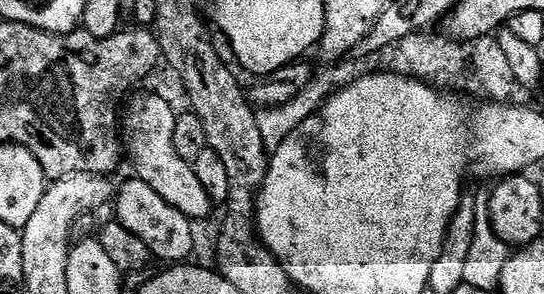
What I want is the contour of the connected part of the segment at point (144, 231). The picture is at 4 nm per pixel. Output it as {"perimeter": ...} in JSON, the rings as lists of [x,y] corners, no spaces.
{"perimeter":[[[131,178],[127,185],[120,187],[117,192],[117,199],[114,201],[113,209],[117,215],[118,223],[125,226],[145,246],[149,246],[152,257],[158,260],[171,260],[167,262],[187,262],[195,252],[195,232],[192,221],[181,210],[169,206],[157,190],[153,190],[147,183],[138,178]]]}

